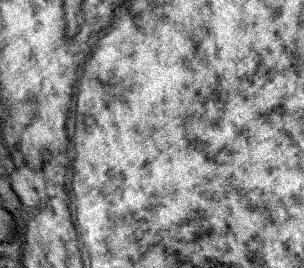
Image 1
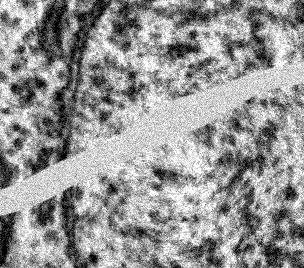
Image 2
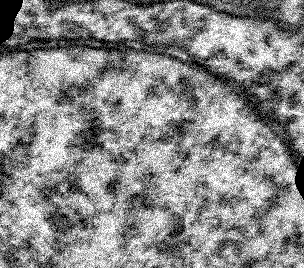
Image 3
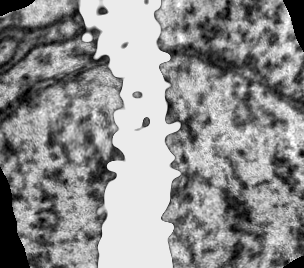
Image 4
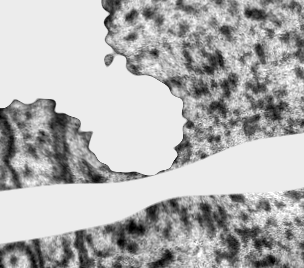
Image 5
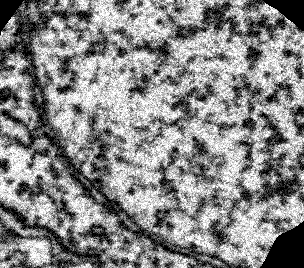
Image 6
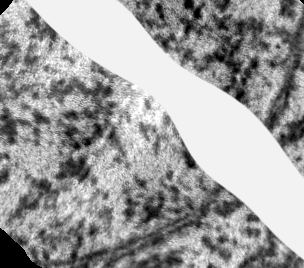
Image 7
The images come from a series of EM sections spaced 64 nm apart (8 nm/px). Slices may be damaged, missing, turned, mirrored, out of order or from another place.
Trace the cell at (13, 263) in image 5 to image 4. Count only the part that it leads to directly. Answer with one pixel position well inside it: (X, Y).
(2, 54)

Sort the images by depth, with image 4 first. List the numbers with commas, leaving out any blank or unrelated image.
4, 3, 5, 6, 1, 7, 2

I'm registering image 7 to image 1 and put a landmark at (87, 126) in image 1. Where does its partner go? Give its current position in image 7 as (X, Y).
(186, 201)

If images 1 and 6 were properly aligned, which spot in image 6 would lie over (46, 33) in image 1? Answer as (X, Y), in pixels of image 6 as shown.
(13, 162)

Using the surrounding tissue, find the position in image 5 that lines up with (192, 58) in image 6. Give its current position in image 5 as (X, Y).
(234, 112)

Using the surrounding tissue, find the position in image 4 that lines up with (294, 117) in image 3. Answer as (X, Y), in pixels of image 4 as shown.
(257, 54)

